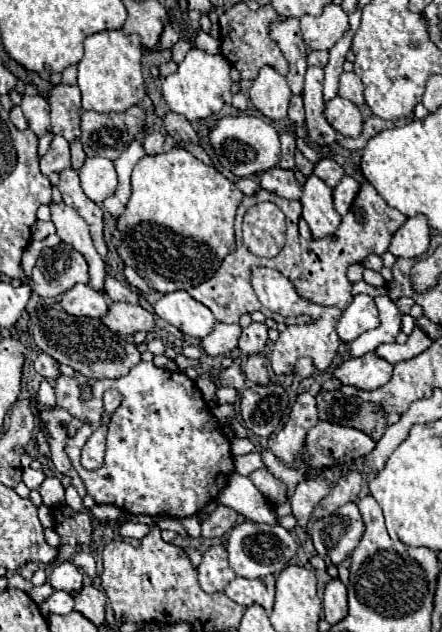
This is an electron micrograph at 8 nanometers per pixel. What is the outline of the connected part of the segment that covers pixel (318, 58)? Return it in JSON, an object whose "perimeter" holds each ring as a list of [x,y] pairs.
{"perimeter":[[[312,50],[306,60],[308,60],[308,66],[324,68],[328,64],[328,52],[326,50]]]}

